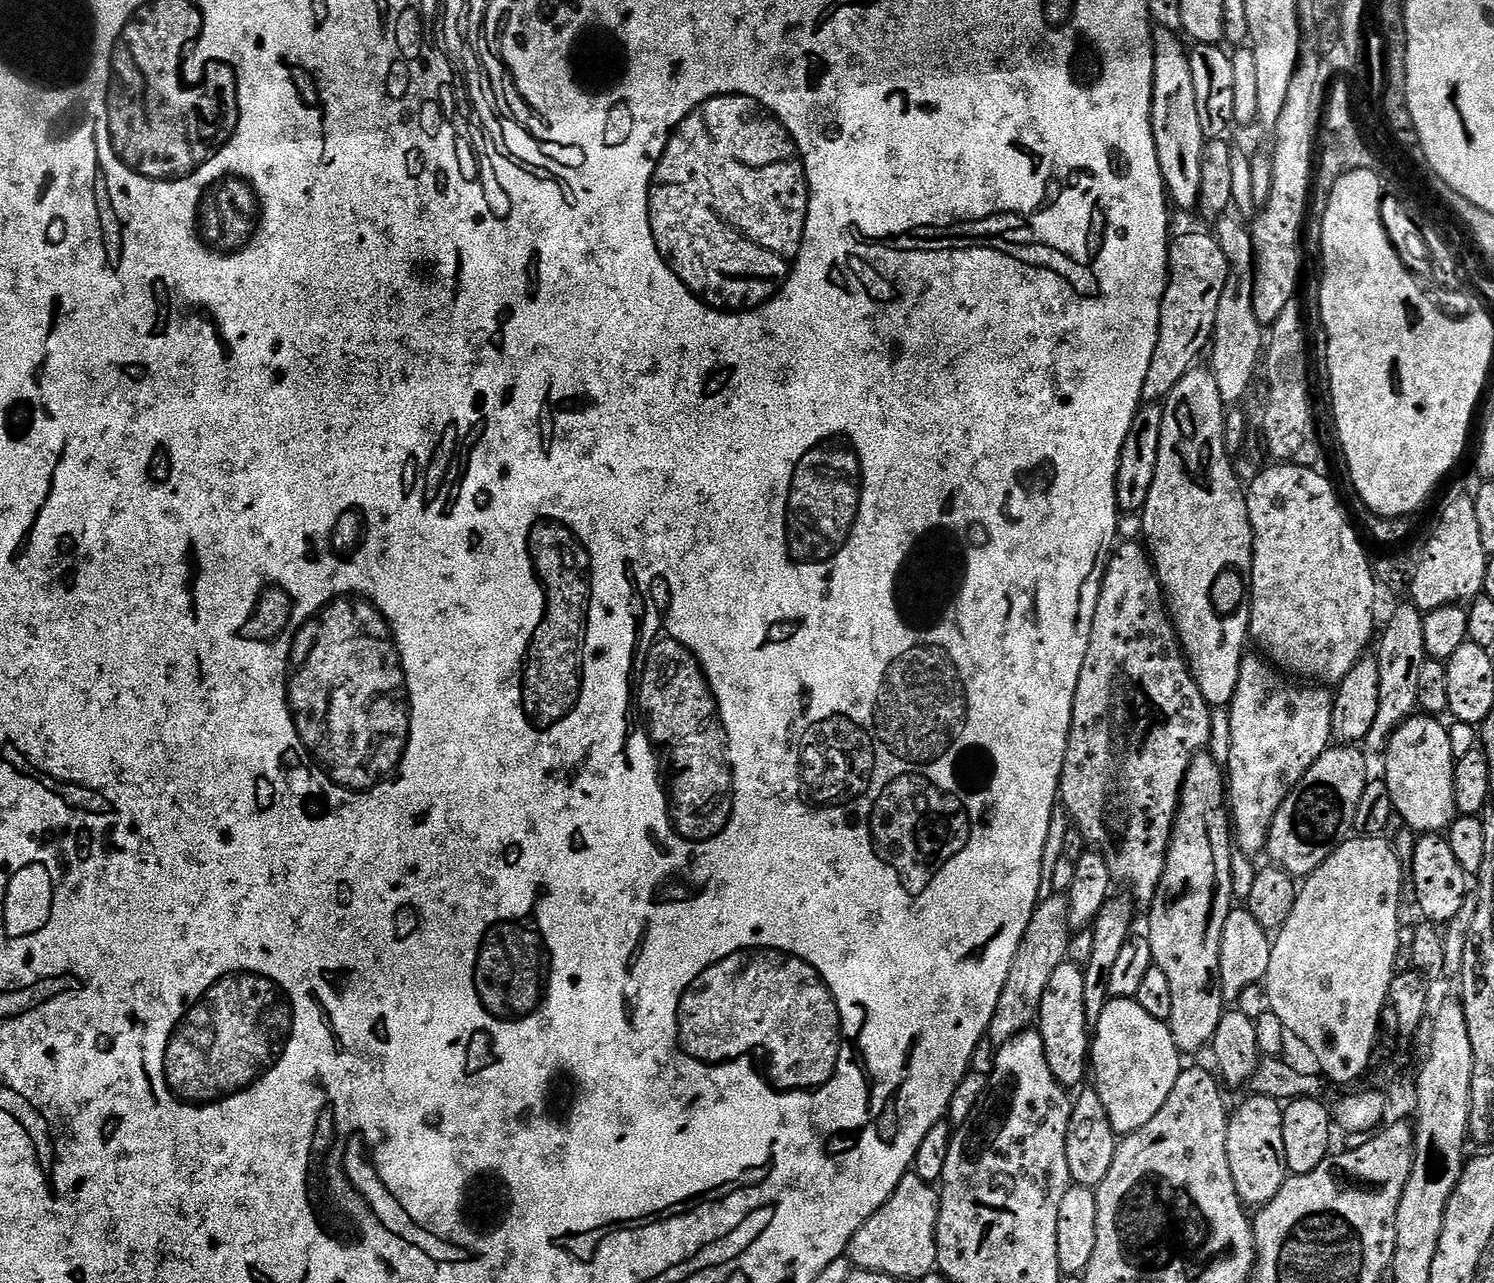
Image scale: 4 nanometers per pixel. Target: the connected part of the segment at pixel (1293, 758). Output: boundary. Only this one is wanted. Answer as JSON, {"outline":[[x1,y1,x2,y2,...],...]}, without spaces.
{"outline":[[1248,654,1241,661,1234,696,1227,707,1230,720,1230,752,1226,765,1226,804,1230,809,1235,847,1239,851,1241,848,1244,852,1260,854,1265,851,1268,830,1280,803,1333,743,1333,693,1324,686,1295,688,1283,680,1285,677,1271,663,1265,662,1259,655,1256,656]]}

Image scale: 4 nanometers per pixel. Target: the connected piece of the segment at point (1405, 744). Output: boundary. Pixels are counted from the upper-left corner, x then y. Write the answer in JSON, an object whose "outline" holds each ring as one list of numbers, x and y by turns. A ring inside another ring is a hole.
{"outline":[[1413,714,1388,740,1388,746,1382,753,1384,759,1384,785,1390,790,1394,812,1403,818,1406,824,1417,834,1440,834,1456,819,1454,802,1454,778,1452,777,1452,751,1448,728,1440,725,1441,721,1427,714]]}

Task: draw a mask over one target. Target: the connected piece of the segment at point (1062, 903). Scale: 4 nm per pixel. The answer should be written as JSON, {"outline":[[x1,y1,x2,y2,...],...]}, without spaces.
{"outline":[[1045,895,1036,905,1026,926,1026,934,1022,934,1006,986,1002,986,998,1006,994,1010,994,1018,990,1018,986,1036,989,1041,993,1040,993,1045,1002,1045,1020,1032,1029,1031,1037,1023,1042,994,1046,994,1046,982,1050,982,1050,974,1068,960,1069,939,1067,895]]}

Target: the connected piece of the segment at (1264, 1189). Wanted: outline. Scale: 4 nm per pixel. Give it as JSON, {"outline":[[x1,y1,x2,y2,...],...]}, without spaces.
{"outline":[[1249,1095,1248,1101,1237,1112,1231,1113,1226,1130,1226,1158,1230,1158,1230,1174,1234,1178,1234,1190,1240,1196,1240,1203,1245,1206,1263,1206,1269,1204,1282,1190,1285,1180,1290,1173,1286,1162,1286,1142,1282,1142,1282,1122,1284,1108,1281,1101]]}

